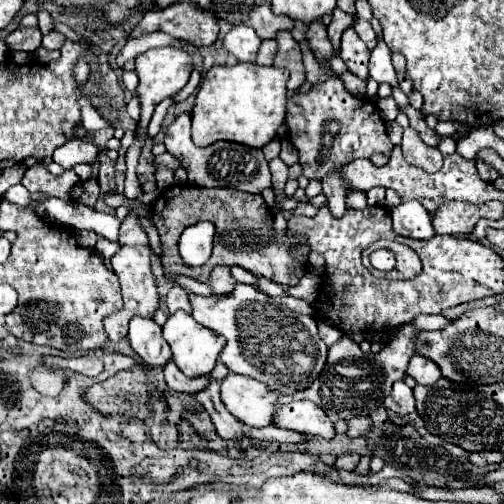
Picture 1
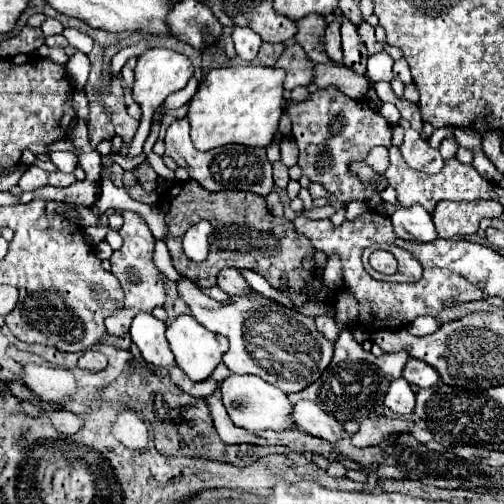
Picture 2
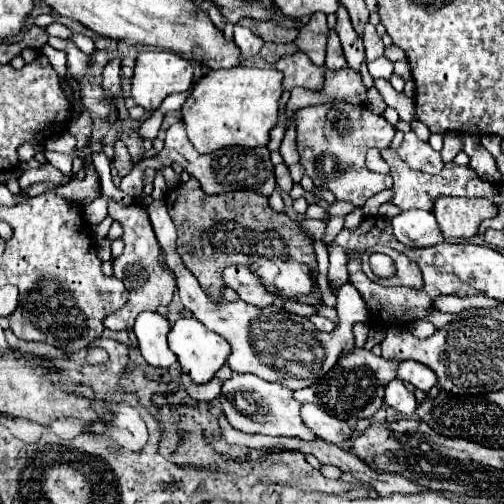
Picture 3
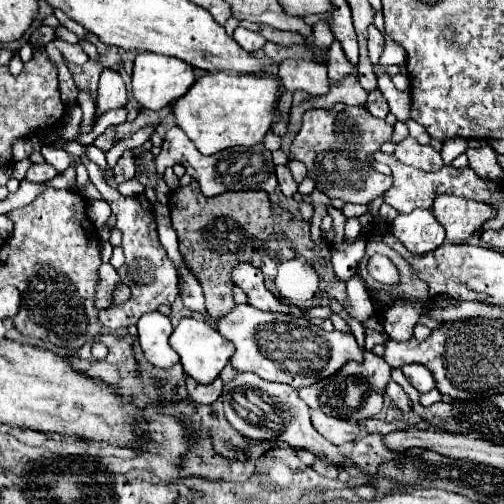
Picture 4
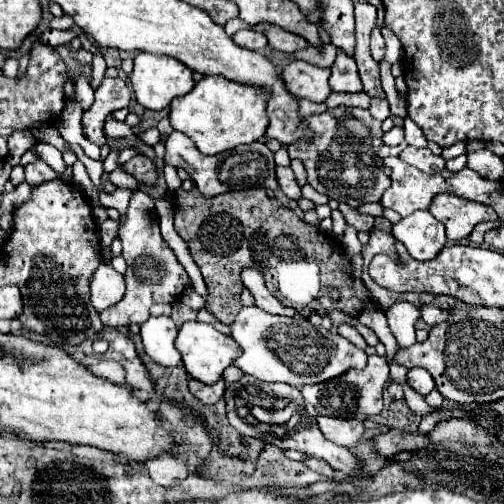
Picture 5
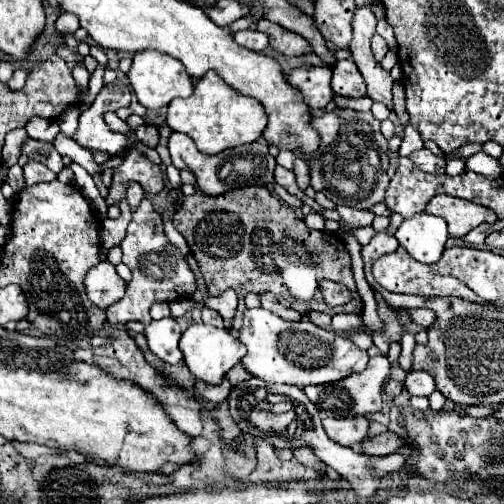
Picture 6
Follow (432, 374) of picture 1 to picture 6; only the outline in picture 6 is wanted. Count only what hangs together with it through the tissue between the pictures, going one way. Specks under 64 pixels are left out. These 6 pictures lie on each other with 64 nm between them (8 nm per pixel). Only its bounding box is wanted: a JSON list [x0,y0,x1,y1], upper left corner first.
[404,370,436,396]

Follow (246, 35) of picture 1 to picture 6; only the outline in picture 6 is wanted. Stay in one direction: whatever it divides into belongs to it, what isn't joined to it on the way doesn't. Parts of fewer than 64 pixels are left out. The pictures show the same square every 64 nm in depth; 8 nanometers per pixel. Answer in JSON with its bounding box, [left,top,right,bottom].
[234,28,268,52]

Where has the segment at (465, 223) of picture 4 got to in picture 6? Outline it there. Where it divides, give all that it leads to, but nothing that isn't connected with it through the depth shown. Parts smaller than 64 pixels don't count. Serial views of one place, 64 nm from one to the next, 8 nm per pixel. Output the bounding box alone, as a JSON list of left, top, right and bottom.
[428,194,496,238]

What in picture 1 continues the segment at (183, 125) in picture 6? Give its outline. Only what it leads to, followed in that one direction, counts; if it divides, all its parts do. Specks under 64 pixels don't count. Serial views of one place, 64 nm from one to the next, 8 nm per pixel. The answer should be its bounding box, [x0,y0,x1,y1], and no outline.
[192,64,288,148]

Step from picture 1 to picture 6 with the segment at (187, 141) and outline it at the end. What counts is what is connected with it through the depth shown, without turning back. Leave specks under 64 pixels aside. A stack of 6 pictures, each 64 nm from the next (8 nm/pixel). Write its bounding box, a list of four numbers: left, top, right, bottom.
[168,132,276,196]

